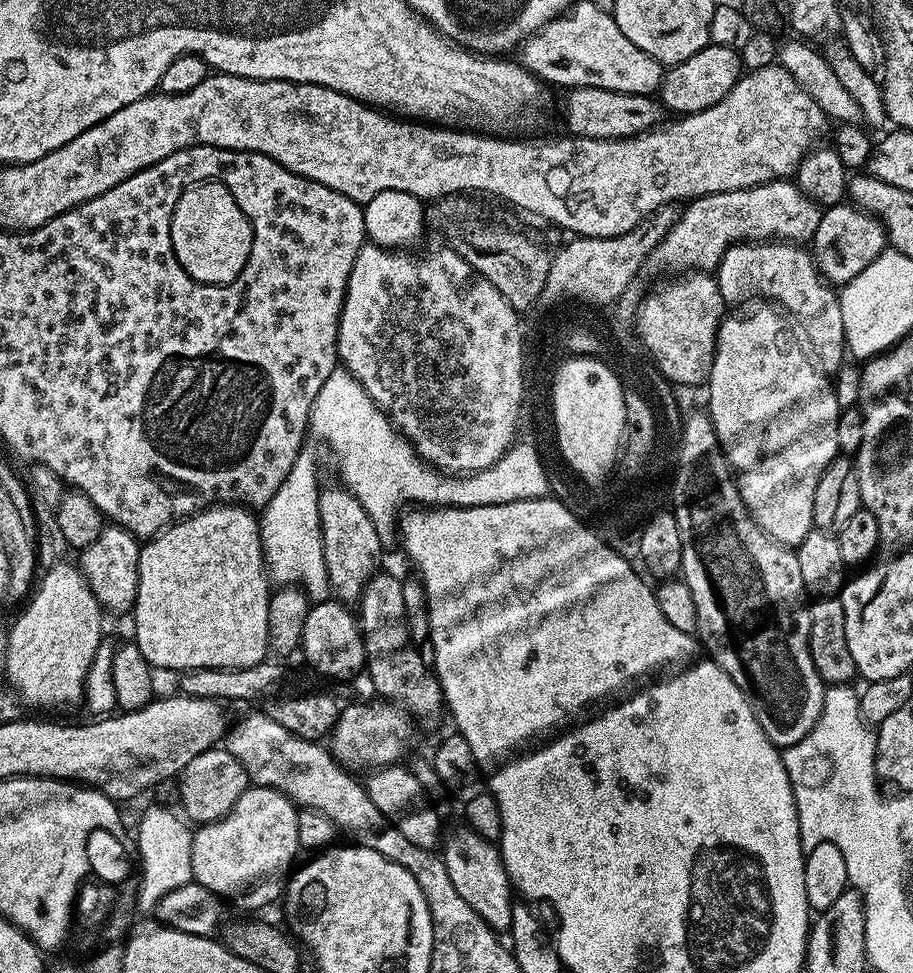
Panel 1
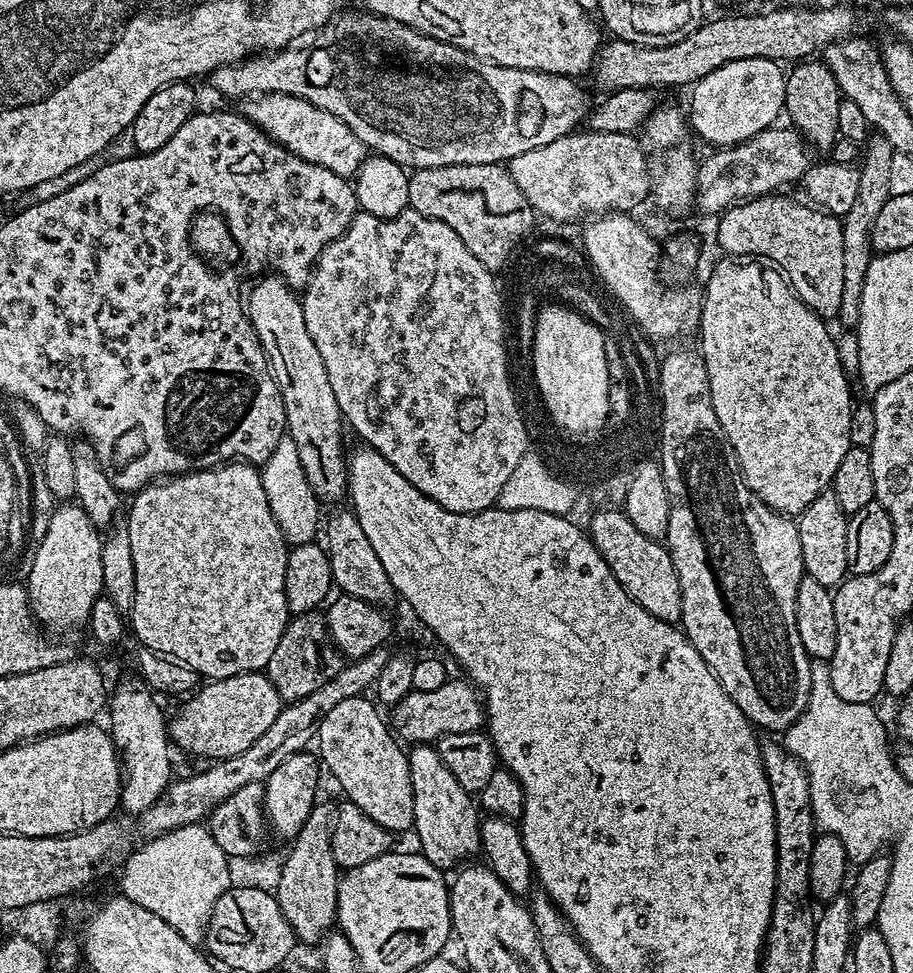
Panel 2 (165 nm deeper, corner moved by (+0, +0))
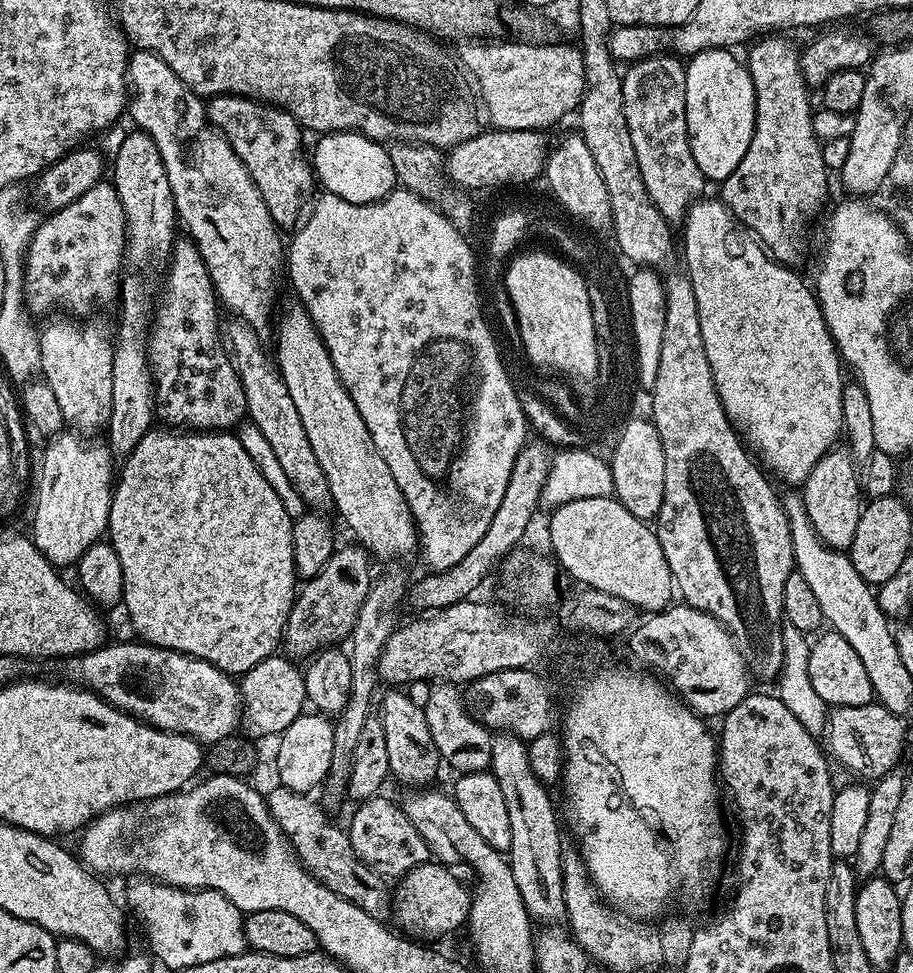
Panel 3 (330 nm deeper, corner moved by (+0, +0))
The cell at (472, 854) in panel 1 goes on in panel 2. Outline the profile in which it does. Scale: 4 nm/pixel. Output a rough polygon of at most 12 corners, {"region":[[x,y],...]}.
{"region":[[432,744],[408,752],[414,833],[434,867],[481,851],[473,793]]}

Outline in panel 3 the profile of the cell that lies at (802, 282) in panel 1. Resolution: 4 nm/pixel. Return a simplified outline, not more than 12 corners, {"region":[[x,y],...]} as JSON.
{"region":[[747,49],[756,125],[718,196],[796,266],[830,169],[800,52]]}

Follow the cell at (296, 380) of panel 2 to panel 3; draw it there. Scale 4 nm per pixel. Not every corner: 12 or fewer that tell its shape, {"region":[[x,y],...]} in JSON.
{"region":[[153,52],[127,115],[219,303],[272,316],[285,241],[205,101]]}

